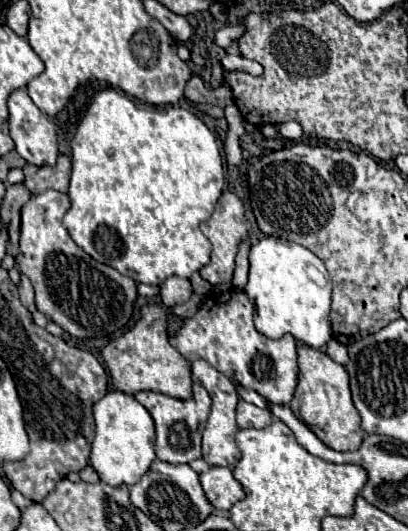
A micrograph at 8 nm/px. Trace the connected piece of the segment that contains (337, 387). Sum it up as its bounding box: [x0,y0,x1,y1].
[289,345,365,451]

